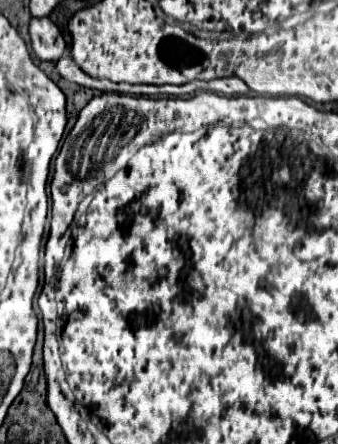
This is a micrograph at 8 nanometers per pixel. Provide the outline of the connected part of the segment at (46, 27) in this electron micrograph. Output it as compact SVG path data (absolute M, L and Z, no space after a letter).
M35 18L29 20L29 36L33 52L39 60L57 62L65 54L65 40L59 28L49 18Z

